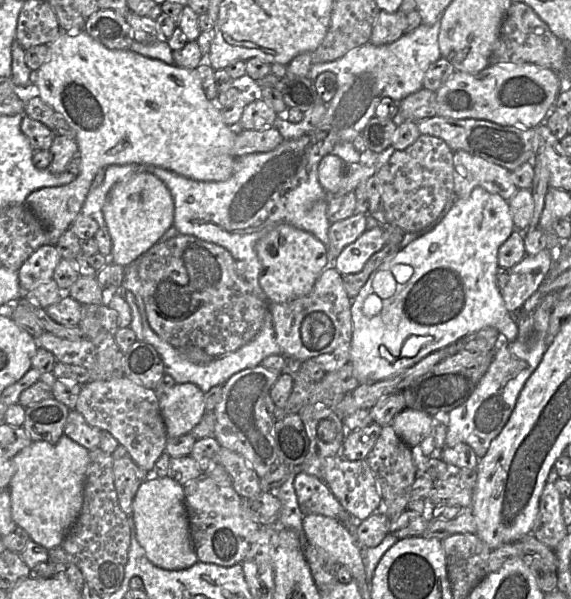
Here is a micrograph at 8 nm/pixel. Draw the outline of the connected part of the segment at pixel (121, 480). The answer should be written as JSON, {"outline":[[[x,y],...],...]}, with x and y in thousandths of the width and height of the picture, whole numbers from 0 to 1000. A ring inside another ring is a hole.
{"outline":[[[208,743],[194,760],[208,843],[222,861],[231,861],[235,830],[243,811],[261,798],[261,788],[243,780],[214,743]]]}

